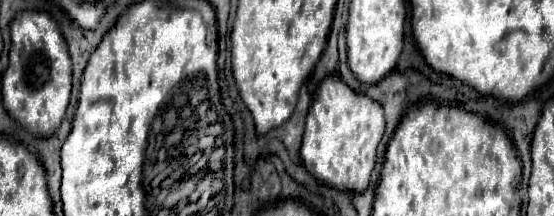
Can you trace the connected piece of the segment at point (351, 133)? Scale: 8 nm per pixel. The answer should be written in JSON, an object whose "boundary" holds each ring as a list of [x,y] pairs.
{"boundary":[[[326,76],[310,104],[300,158],[306,170],[328,186],[340,190],[366,190],[376,164],[376,148],[384,134],[384,112],[380,102],[352,90],[342,78]]]}

